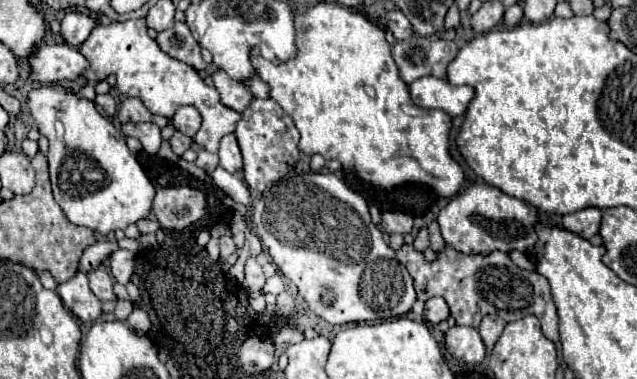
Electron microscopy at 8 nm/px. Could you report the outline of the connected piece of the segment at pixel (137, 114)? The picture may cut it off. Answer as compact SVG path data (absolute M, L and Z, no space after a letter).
M127 98L127 100L123 100L117 116L119 116L119 120L121 120L123 124L129 122L129 120L133 120L133 122L153 122L153 124L157 124L159 128L165 128L165 126L169 124L167 118L151 114L151 112L143 106L143 102L141 102L139 98Z

